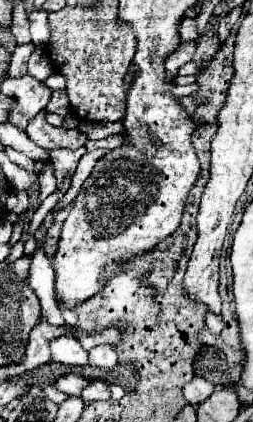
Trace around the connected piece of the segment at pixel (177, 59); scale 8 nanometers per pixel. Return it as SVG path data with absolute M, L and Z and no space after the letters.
M194 40L182 42L176 52L168 57L165 62L166 81L172 80L177 75L179 67L191 61L196 46Z

